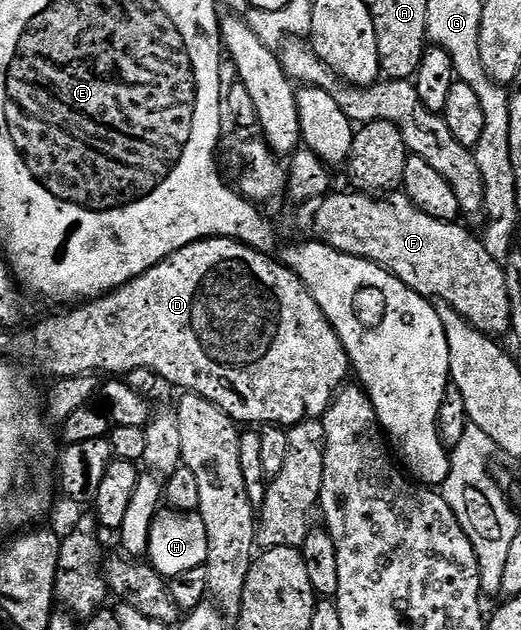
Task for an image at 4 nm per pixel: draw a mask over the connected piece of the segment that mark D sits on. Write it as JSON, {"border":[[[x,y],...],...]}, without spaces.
{"border":[[[204,238],[202,242],[187,244],[187,248],[179,248],[179,252],[167,256],[158,266],[151,267],[126,286],[120,286],[119,289],[112,290],[110,294],[105,294],[101,298],[94,298],[88,304],[78,305],[73,308],[78,310],[73,310],[70,314],[61,314],[58,318],[49,318],[46,322],[39,323],[33,330],[33,358],[47,373],[53,374],[52,376],[58,379],[79,377],[94,372],[109,374],[105,376],[126,376],[133,369],[151,369],[162,383],[170,382],[173,386],[182,386],[180,388],[182,391],[211,400],[211,404],[223,408],[223,412],[227,412],[227,416],[231,416],[238,424],[249,422],[245,424],[272,424],[292,428],[306,419],[320,419],[329,411],[329,405],[346,385],[345,377],[348,374],[350,377],[351,363],[335,328],[329,323],[323,308],[319,308],[315,296],[311,296],[303,280],[284,262],[276,257],[273,257],[274,259],[269,257],[273,256],[252,250],[245,243],[236,242],[234,238]]]}

